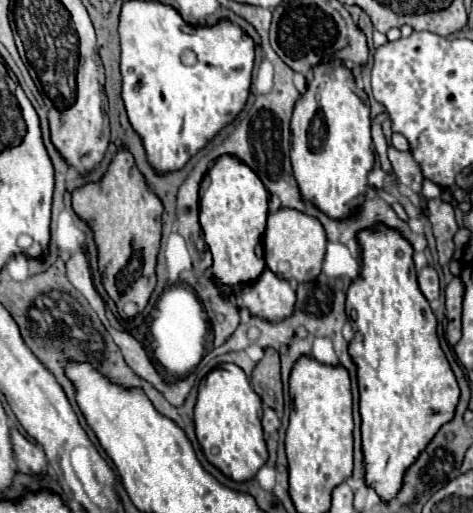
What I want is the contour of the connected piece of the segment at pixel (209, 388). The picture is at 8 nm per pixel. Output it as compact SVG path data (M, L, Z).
M223 364L207 374L199 384L195 404L195 434L205 458L235 482L255 478L261 466L269 460L261 430L261 398L253 392L247 376L235 364Z

